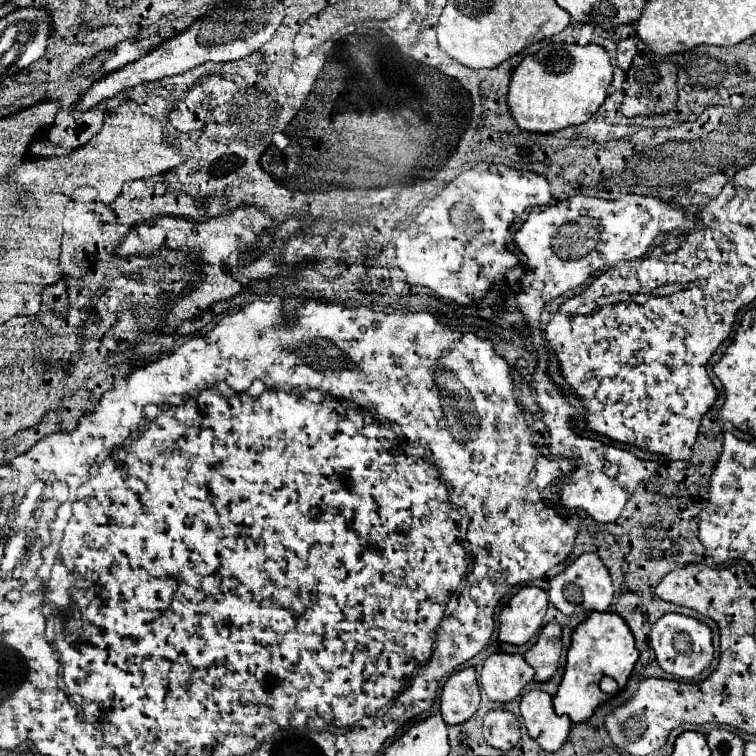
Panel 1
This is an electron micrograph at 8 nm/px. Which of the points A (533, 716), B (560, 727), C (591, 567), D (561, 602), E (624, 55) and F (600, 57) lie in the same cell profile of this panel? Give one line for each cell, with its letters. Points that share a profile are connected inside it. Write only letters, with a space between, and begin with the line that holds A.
A B
C D
E
F

